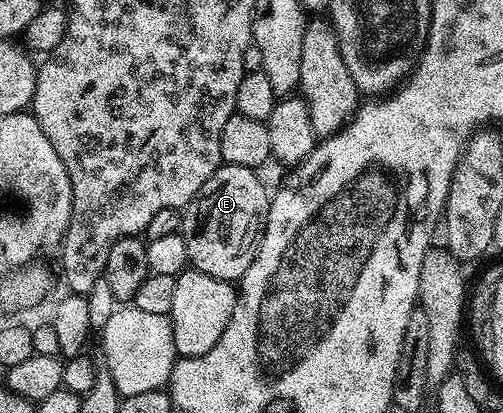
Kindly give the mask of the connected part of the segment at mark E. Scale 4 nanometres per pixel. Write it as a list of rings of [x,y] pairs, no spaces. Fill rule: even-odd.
[[[223,163],[187,204],[181,215],[181,234],[188,264],[194,270],[238,281],[253,265],[269,206],[269,190],[255,175],[252,168]]]

